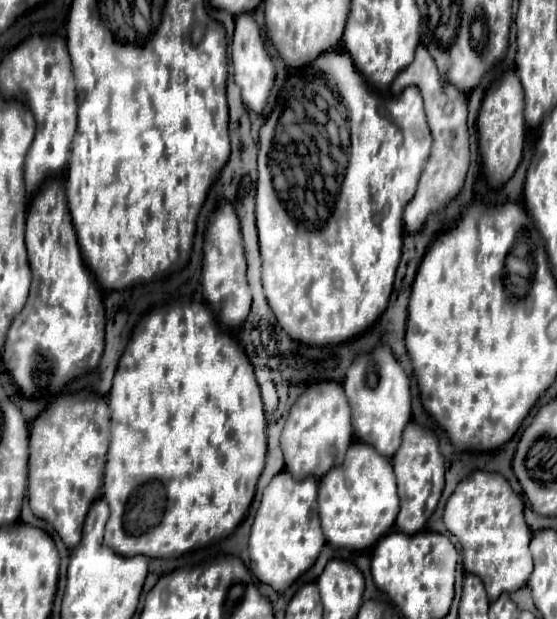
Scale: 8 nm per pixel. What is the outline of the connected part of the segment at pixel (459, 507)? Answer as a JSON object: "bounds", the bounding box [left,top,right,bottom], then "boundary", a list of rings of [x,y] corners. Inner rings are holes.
{"bounds":[443,471,533,601],"boundary":[[[473,471],[461,479],[445,505],[443,521],[463,547],[465,571],[481,577],[491,601],[503,591],[511,593],[529,581],[533,567],[529,553],[531,529],[523,519],[523,499],[501,473]]]}

